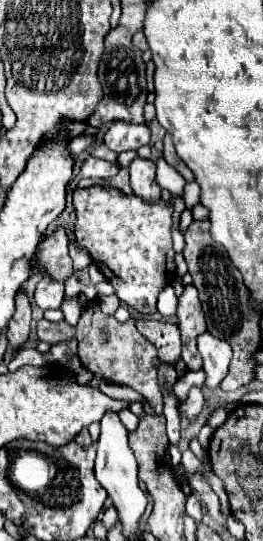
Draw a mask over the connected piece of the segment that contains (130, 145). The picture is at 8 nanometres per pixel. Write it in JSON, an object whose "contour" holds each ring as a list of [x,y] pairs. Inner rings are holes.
{"contour":[[[113,121],[107,133],[103,135],[103,143],[115,151],[129,151],[129,149],[139,149],[141,145],[149,145],[149,127],[147,125],[135,125],[129,121]]]}

